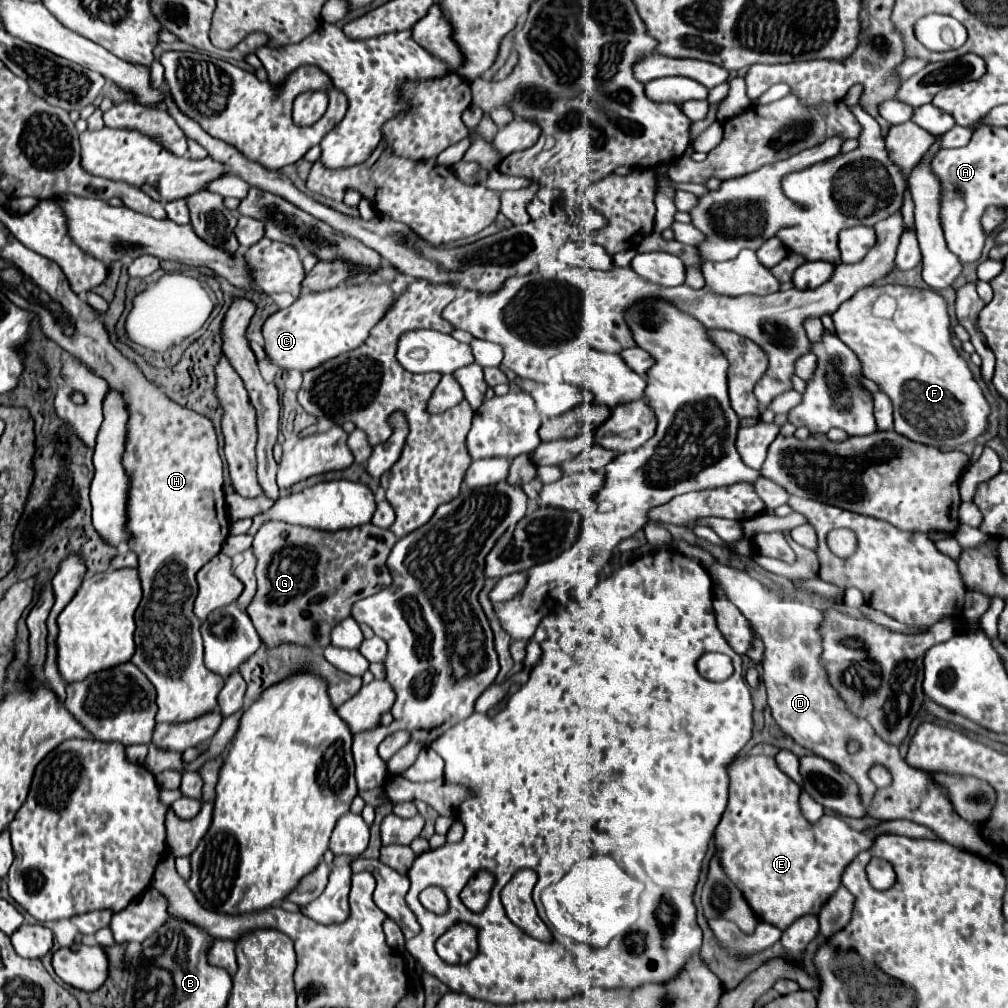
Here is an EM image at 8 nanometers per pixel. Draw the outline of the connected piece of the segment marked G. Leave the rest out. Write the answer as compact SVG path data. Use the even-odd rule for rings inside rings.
M283 524L283 528L259 528L253 538L259 588L247 608L247 614L263 644L267 648L277 648L281 644L299 644L311 650L327 648L331 644L331 630L351 616L351 608L357 600L391 586L393 578L387 568L387 558L395 542L397 538L389 530L373 524L363 524L361 528L351 528L349 532L317 532L287 524Z

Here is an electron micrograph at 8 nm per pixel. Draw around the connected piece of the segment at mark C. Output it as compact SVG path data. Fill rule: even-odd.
M367 280L367 284L337 286L323 292L303 292L289 308L267 318L263 326L265 352L273 364L281 366L283 370L297 368L299 372L307 372L329 358L361 346L371 328L385 316L393 302L395 294L389 284L371 280Z

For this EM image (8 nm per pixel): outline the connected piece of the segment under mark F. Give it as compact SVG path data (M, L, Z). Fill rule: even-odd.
M899 284L867 286L857 290L845 304L841 304L841 308L837 308L837 312L833 314L833 322L837 328L837 336L859 358L863 376L873 380L879 386L879 390L891 398L895 432L919 444L945 444L953 450L961 448L967 442L975 442L977 436L987 432L991 406L983 396L981 386L973 378L965 358L951 344L951 318L943 296L939 296L933 290L921 290Z

